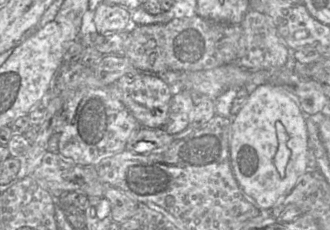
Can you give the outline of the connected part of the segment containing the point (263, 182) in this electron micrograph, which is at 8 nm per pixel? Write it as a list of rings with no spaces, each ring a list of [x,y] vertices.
[[[273,83],[256,86],[241,110],[232,116],[229,139],[232,170],[244,194],[263,213],[281,202],[308,170],[306,118],[297,100]]]

